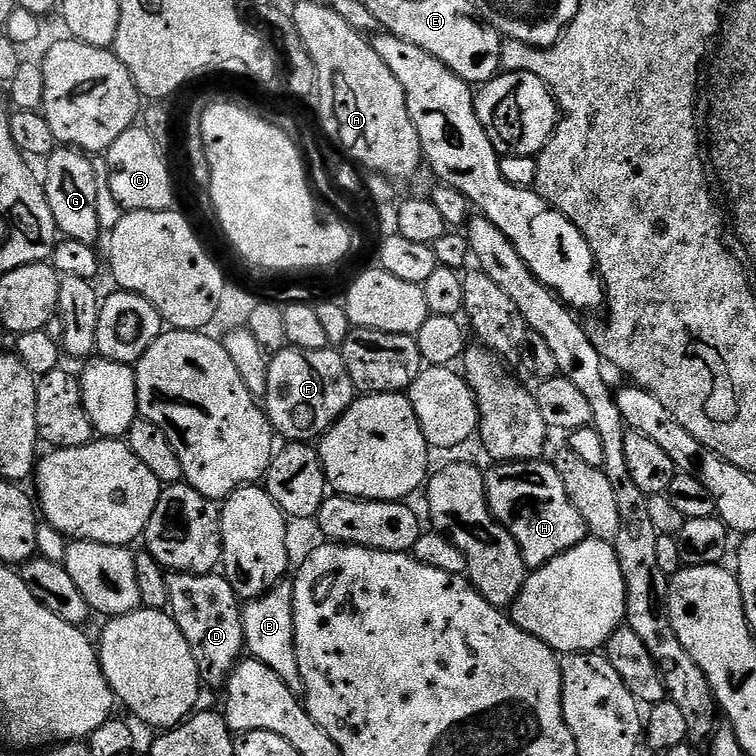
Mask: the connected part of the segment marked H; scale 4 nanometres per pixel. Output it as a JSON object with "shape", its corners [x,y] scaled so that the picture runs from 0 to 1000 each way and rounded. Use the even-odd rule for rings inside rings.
{"shape":[[[716,606],[661,611],[651,626],[644,626],[640,636],[648,675],[680,712],[698,754],[722,749],[722,743],[753,730],[778,709],[778,697],[770,690],[770,680],[759,675],[749,643],[743,643],[743,632],[738,632],[734,612],[722,610]]]}

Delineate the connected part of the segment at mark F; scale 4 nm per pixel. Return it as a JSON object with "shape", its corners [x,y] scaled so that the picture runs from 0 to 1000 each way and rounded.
{"shape":[[[443,459],[426,463],[374,460],[354,476],[352,521],[347,538],[361,567],[381,585],[418,585],[438,566],[474,520],[458,489],[454,470]]]}

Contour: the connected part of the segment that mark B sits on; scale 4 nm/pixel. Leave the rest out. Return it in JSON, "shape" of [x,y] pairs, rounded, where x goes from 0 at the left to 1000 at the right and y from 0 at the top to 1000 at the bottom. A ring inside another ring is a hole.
{"shape":[[[372,770],[339,794],[327,795],[320,804],[323,816],[323,854],[332,872],[347,876],[347,881],[357,881],[384,913],[397,918],[402,914],[399,892],[394,886],[394,865],[392,864],[392,845],[389,844],[389,786],[386,774]]]}

